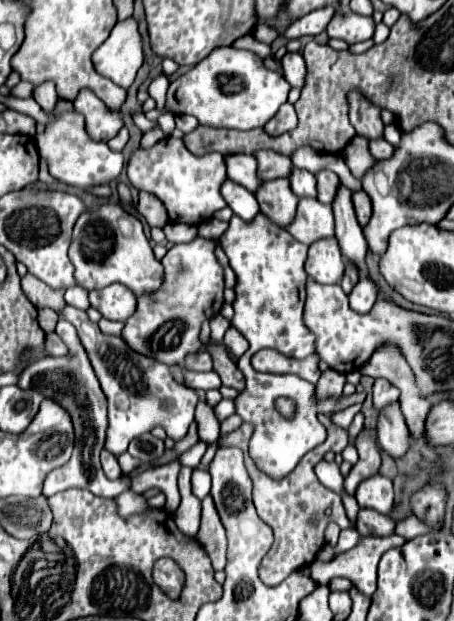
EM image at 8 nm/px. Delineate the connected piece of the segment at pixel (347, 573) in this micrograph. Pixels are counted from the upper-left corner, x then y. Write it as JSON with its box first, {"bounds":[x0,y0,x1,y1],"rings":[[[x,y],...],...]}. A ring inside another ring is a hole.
{"bounds":[310,534,406,596],"rings":[[[398,534],[388,536],[388,538],[360,538],[360,544],[348,552],[338,554],[330,562],[320,562],[314,560],[310,564],[312,570],[312,580],[316,584],[328,584],[332,578],[344,576],[352,580],[352,584],[364,594],[372,596],[376,592],[376,568],[382,558],[382,554],[390,548],[402,546],[406,540]]]}

